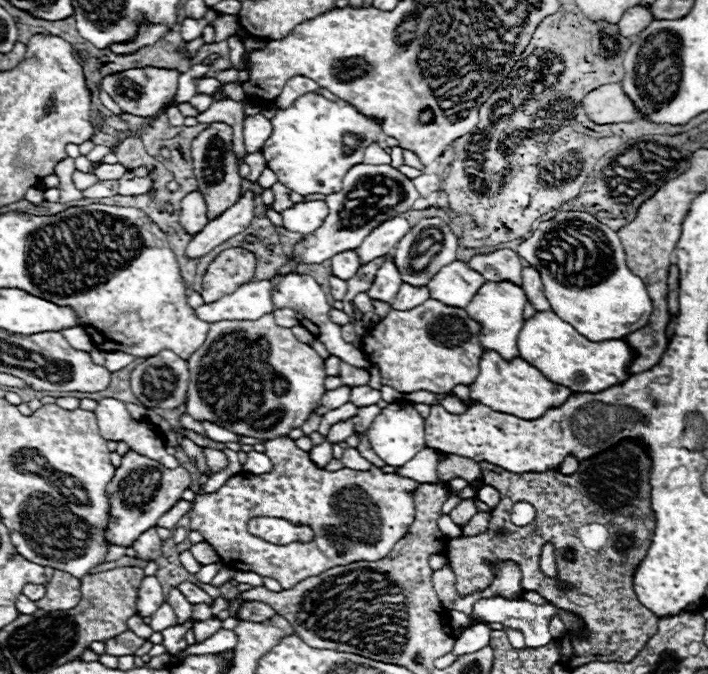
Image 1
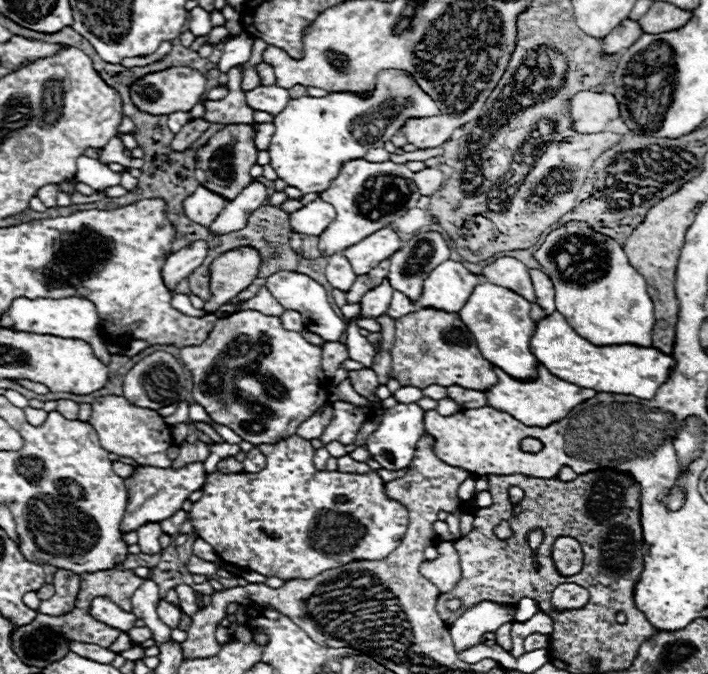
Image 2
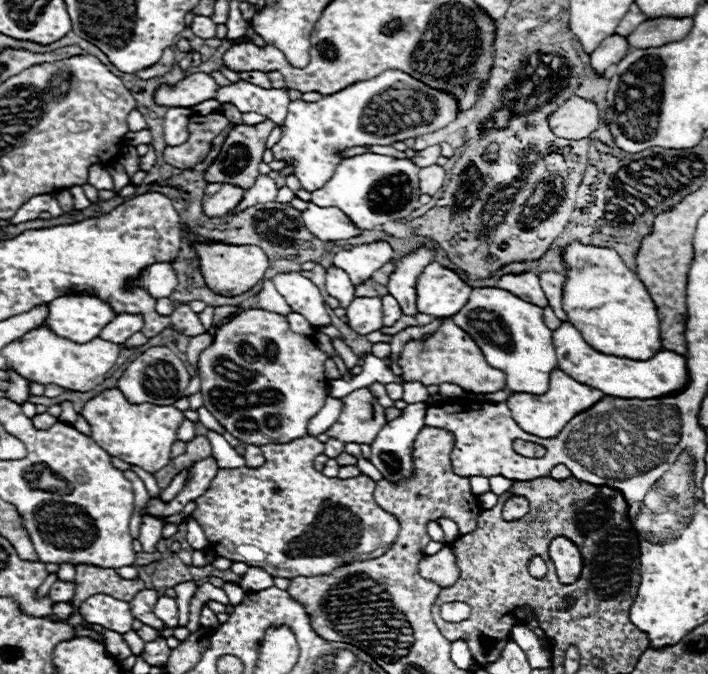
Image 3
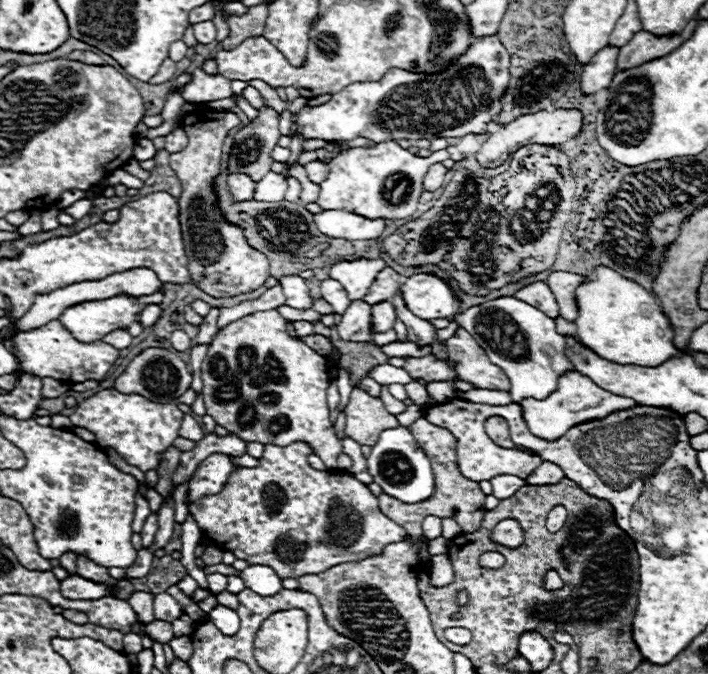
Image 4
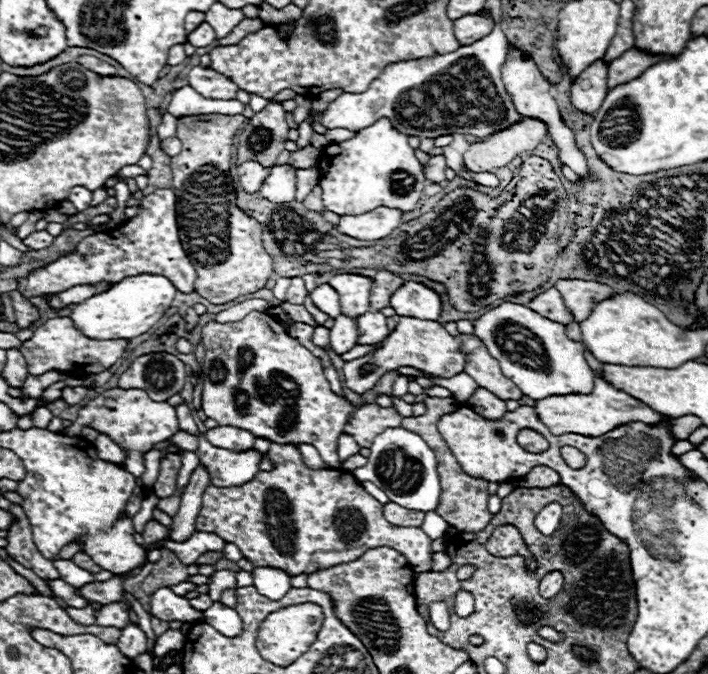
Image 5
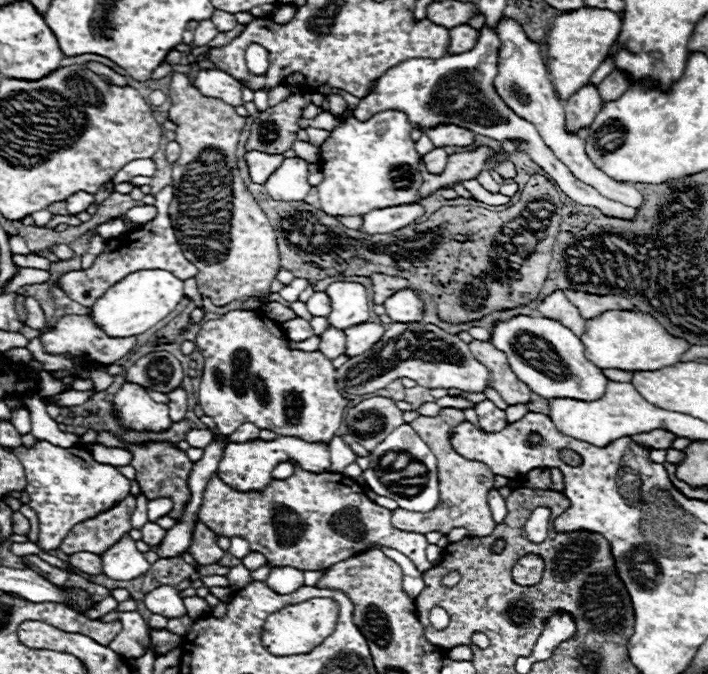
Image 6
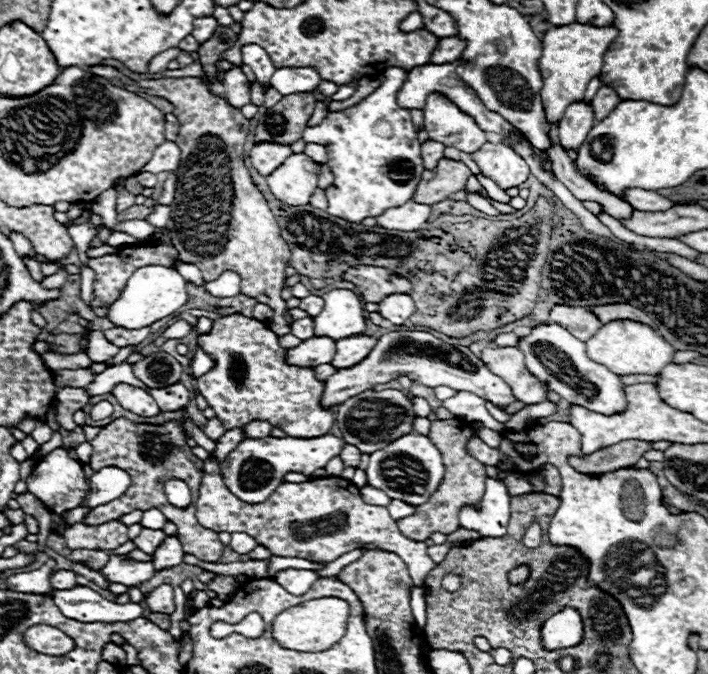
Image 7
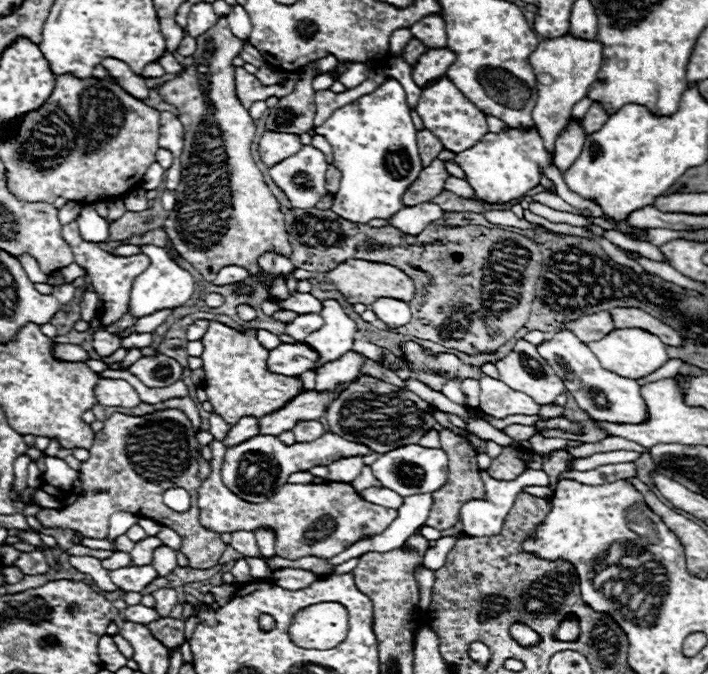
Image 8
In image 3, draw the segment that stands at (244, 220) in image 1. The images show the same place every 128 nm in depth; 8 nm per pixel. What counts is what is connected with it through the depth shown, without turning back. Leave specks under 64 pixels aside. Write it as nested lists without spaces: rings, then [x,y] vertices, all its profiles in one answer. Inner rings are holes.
[[[260,174],[258,180],[256,180],[256,184],[254,184],[252,188],[246,190],[246,194],[244,194],[244,198],[242,198],[242,202],[238,204],[236,210],[250,208],[252,204],[272,202],[272,200],[276,200],[276,194],[278,194],[278,186],[276,186],[276,182],[274,182],[270,176]],[[152,264],[142,270],[142,274],[132,282],[132,286],[144,288],[152,298],[166,298],[176,288],[176,272],[170,264]]]

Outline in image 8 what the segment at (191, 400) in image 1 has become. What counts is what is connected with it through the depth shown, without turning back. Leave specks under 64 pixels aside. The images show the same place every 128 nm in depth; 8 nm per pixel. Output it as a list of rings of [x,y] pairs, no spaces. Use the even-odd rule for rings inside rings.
[[[210,320],[202,344],[204,344],[202,360],[206,372],[202,388],[208,394],[208,402],[212,404],[212,410],[224,420],[228,420],[228,424],[234,426],[244,416],[262,418],[266,414],[272,414],[274,410],[282,408],[290,398],[300,394],[298,392],[300,382],[294,376],[276,376],[268,372],[266,366],[268,350],[260,346],[254,330],[242,334],[234,328]],[[312,420],[312,422],[300,422],[296,424],[294,428],[294,436],[298,442],[312,442],[320,436],[324,436],[326,430],[324,430],[324,424],[320,420]]]

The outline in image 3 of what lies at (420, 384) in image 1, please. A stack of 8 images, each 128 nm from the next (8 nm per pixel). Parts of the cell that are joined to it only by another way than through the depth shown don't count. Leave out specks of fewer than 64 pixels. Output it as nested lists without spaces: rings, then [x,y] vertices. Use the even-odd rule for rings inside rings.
[[[446,318],[444,324],[424,344],[420,340],[408,342],[400,354],[400,368],[402,368],[402,378],[406,382],[408,380],[422,382],[424,386],[450,382],[458,384],[466,392],[480,392],[480,394],[492,394],[506,386],[506,374],[502,370],[488,366],[476,342],[462,328],[452,324],[450,318]]]

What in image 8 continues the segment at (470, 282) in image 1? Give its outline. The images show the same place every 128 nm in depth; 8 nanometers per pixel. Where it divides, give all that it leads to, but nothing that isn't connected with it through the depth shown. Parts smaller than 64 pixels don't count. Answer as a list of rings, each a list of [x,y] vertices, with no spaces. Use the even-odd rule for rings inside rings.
[[[380,298],[376,300],[370,310],[376,314],[378,320],[382,320],[388,328],[398,328],[410,322],[410,306],[402,300],[394,298]]]

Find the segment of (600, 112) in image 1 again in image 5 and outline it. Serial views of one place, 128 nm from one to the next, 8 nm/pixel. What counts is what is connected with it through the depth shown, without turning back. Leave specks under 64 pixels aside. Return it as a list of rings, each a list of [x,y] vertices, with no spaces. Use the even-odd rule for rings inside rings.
[[[524,118],[520,124],[512,124],[512,128],[472,144],[462,156],[464,166],[470,172],[490,172],[536,148],[542,140],[546,140],[546,126],[540,120]]]

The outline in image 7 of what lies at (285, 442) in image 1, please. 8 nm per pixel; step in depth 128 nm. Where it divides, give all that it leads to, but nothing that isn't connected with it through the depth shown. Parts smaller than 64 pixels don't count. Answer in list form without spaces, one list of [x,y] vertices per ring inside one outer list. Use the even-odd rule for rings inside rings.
[[[206,460],[202,472],[204,476],[200,482],[200,496],[196,502],[198,522],[204,528],[212,528],[214,532],[246,532],[258,544],[264,544],[272,556],[332,562],[362,544],[374,542],[382,550],[396,552],[406,562],[416,586],[424,586],[428,572],[436,566],[426,554],[426,542],[406,538],[384,506],[370,506],[362,500],[358,488],[366,486],[366,472],[360,468],[352,480],[328,476],[302,484],[284,482],[262,504],[246,504],[228,492],[222,482],[220,464],[216,460]]]

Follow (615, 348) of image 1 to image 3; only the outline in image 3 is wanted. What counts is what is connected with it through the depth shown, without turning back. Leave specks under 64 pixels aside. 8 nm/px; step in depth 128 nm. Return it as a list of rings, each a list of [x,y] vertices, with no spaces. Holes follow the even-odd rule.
[[[562,322],[558,330],[554,330],[554,346],[558,354],[558,368],[572,374],[572,378],[602,390],[606,396],[614,398],[638,398],[638,400],[652,400],[660,396],[670,396],[682,392],[688,382],[688,368],[686,368],[686,358],[662,350],[658,352],[652,360],[628,360],[628,358],[616,358],[608,354],[600,354],[592,350],[582,338],[582,334],[568,322]]]

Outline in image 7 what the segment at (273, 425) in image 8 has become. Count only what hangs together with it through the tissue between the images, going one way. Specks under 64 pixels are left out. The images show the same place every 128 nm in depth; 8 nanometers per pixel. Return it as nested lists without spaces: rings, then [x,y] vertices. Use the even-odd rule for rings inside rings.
[[[400,330],[400,332],[384,334],[378,340],[376,348],[368,354],[368,358],[364,362],[356,364],[356,368],[338,370],[334,376],[330,376],[326,386],[324,386],[324,394],[320,398],[320,404],[324,408],[332,408],[336,404],[342,404],[350,396],[356,396],[356,394],[368,390],[368,388],[372,388],[374,384],[390,382],[398,376],[408,376],[414,382],[420,382],[420,384],[432,386],[432,388],[450,386],[458,392],[460,390],[472,392],[472,394],[484,398],[486,402],[492,402],[500,410],[504,410],[506,406],[516,402],[510,386],[504,380],[500,380],[498,376],[494,376],[486,368],[486,364],[470,352],[470,348],[444,344],[442,340],[434,338],[426,330],[412,330],[412,332]],[[254,420],[252,424],[244,426],[244,434],[246,434],[246,438],[266,438],[266,436],[270,436],[272,428],[274,426],[266,420]]]

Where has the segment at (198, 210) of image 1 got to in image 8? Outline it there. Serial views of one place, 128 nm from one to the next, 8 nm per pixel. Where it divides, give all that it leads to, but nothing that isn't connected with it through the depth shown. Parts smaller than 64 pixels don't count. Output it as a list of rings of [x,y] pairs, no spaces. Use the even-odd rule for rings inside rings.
[[[266,130],[258,142],[260,158],[266,166],[278,164],[280,160],[292,156],[292,152],[298,152],[300,148],[302,148],[302,142],[298,134],[284,134],[284,132],[272,132],[272,130]]]

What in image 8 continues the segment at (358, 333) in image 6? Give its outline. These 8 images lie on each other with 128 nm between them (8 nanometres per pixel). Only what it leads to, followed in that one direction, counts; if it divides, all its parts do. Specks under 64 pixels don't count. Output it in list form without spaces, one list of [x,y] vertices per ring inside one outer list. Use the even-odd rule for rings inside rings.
[[[348,352],[348,356],[342,356],[340,360],[336,360],[332,364],[324,364],[324,368],[318,368],[314,390],[316,392],[332,392],[340,384],[344,384],[342,388],[346,388],[360,374],[362,358],[364,356],[358,352]]]

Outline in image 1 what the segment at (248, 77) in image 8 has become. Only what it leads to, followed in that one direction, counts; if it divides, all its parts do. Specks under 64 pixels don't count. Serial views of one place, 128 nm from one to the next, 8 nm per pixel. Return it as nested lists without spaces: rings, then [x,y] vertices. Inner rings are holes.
[[[134,68],[134,70],[126,70],[120,72],[120,82],[118,74],[114,76],[106,76],[104,78],[104,90],[114,98],[116,92],[116,102],[120,104],[120,108],[126,114],[134,114],[134,116],[142,116],[142,118],[150,118],[156,112],[160,112],[166,104],[174,102],[176,92],[178,92],[178,78],[182,72],[178,70],[168,70],[168,68]],[[128,74],[128,76],[122,76]]]

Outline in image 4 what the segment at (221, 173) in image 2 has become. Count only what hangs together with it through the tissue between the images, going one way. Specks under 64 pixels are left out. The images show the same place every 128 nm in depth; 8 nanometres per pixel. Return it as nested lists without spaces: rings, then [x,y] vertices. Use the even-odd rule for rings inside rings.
[[[264,106],[260,108],[258,118],[248,122],[236,134],[234,150],[228,162],[230,174],[244,172],[250,174],[256,182],[266,176],[266,172],[274,162],[270,152],[278,146],[278,138],[282,136],[278,128],[278,120],[280,114],[274,108]]]

